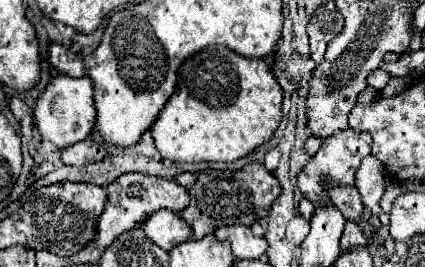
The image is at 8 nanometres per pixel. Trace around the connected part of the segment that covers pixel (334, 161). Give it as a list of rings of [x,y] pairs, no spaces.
[[[341,131],[339,135],[333,135],[329,137],[323,147],[317,151],[317,155],[311,157],[311,161],[305,165],[303,173],[297,177],[297,185],[299,189],[303,191],[303,195],[307,199],[311,199],[313,203],[329,203],[327,195],[323,195],[323,189],[321,189],[321,177],[333,177],[335,181],[339,183],[347,183],[347,185],[353,185],[355,183],[355,173],[361,165],[361,161],[371,153],[371,135],[367,135],[365,131],[359,133],[359,131]]]

